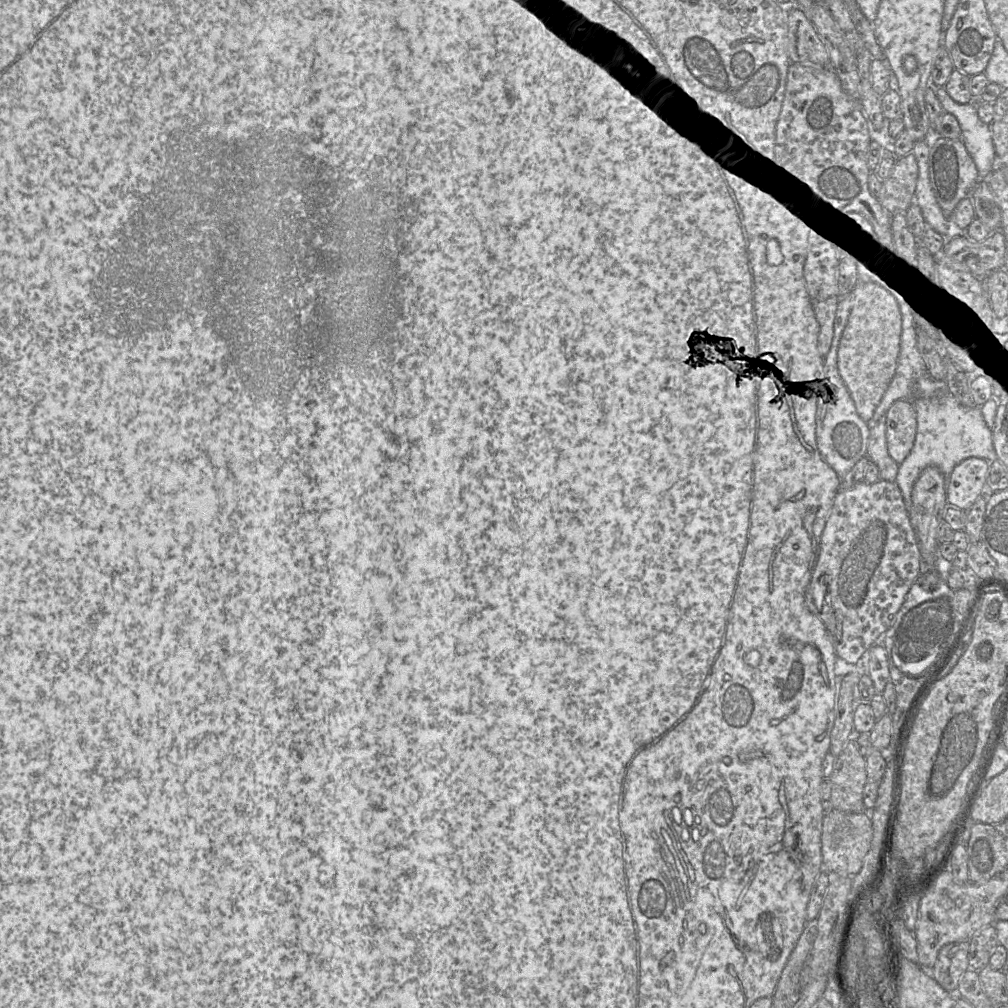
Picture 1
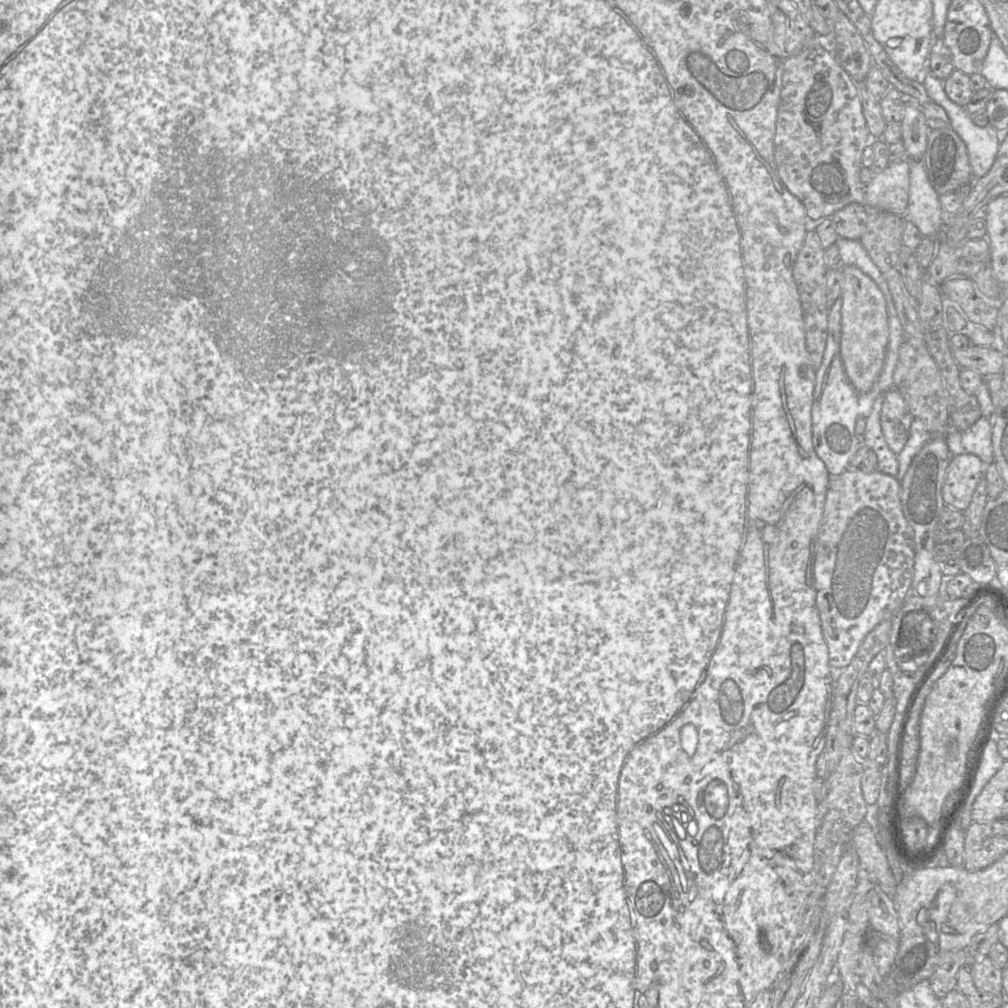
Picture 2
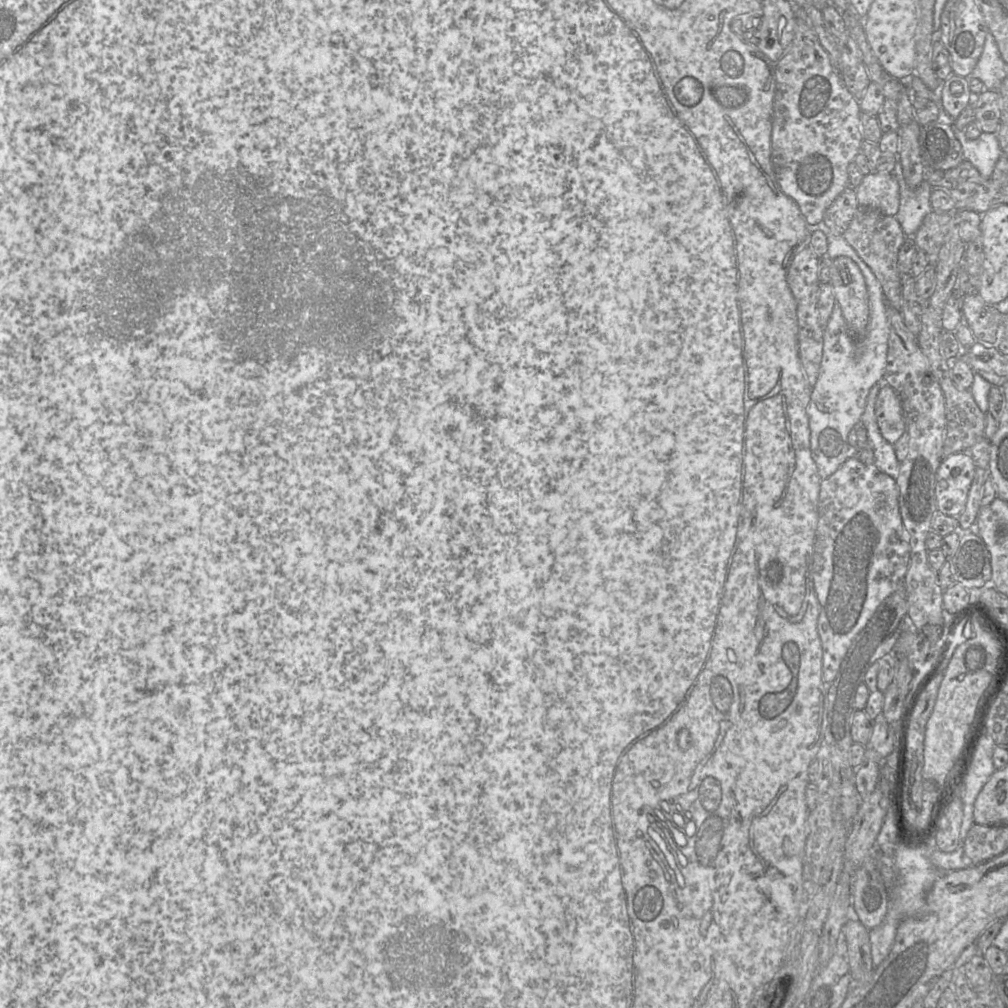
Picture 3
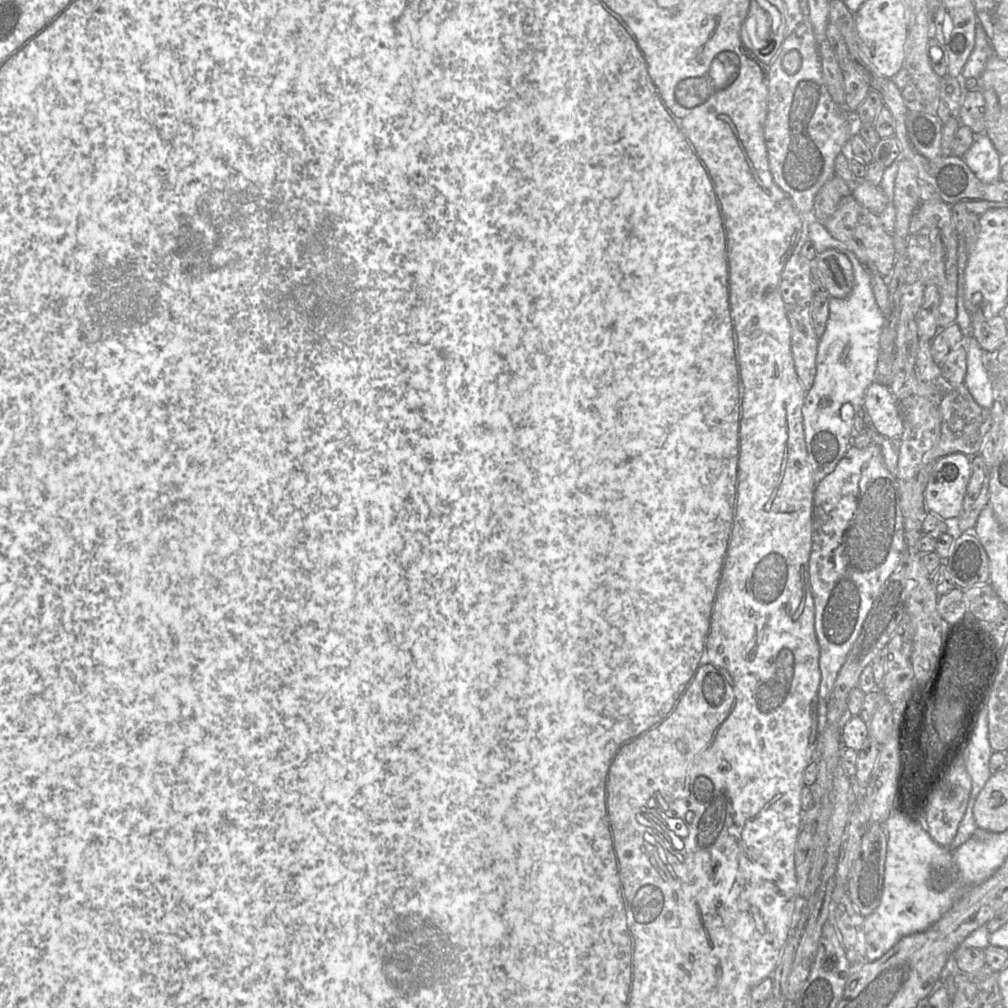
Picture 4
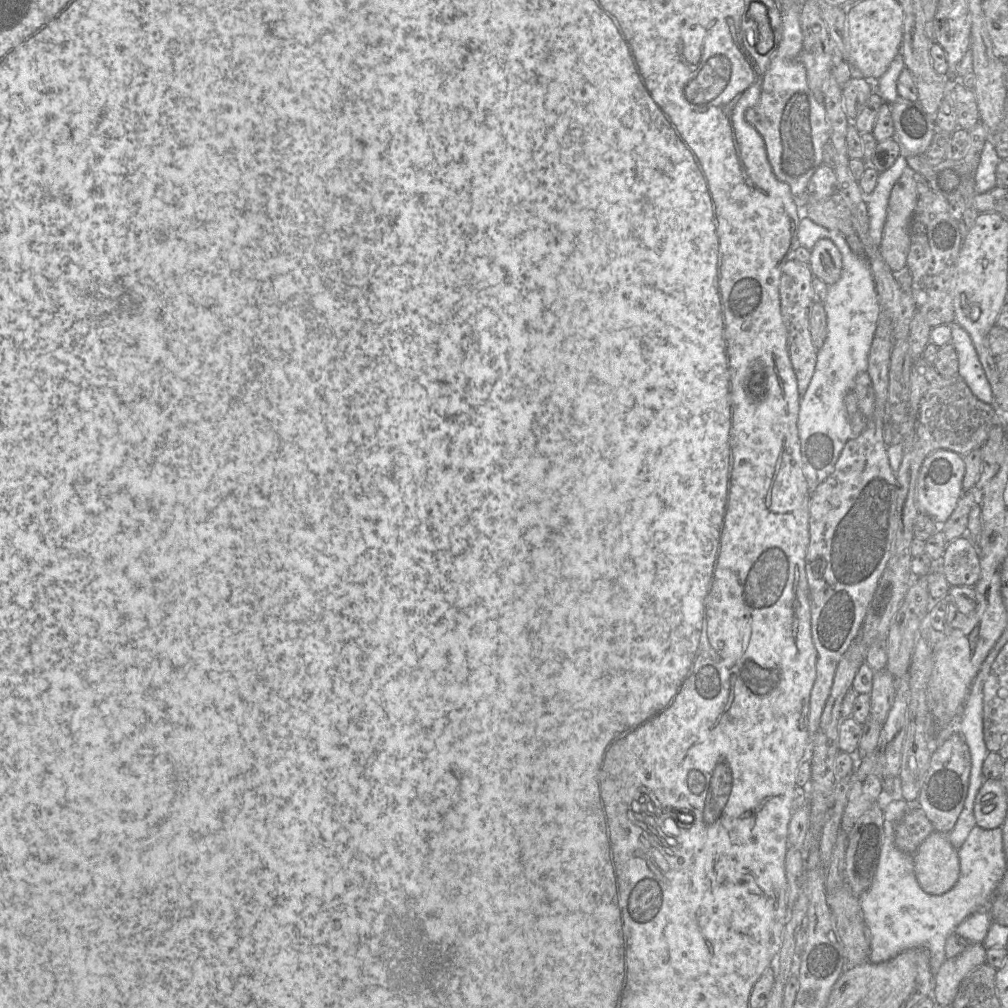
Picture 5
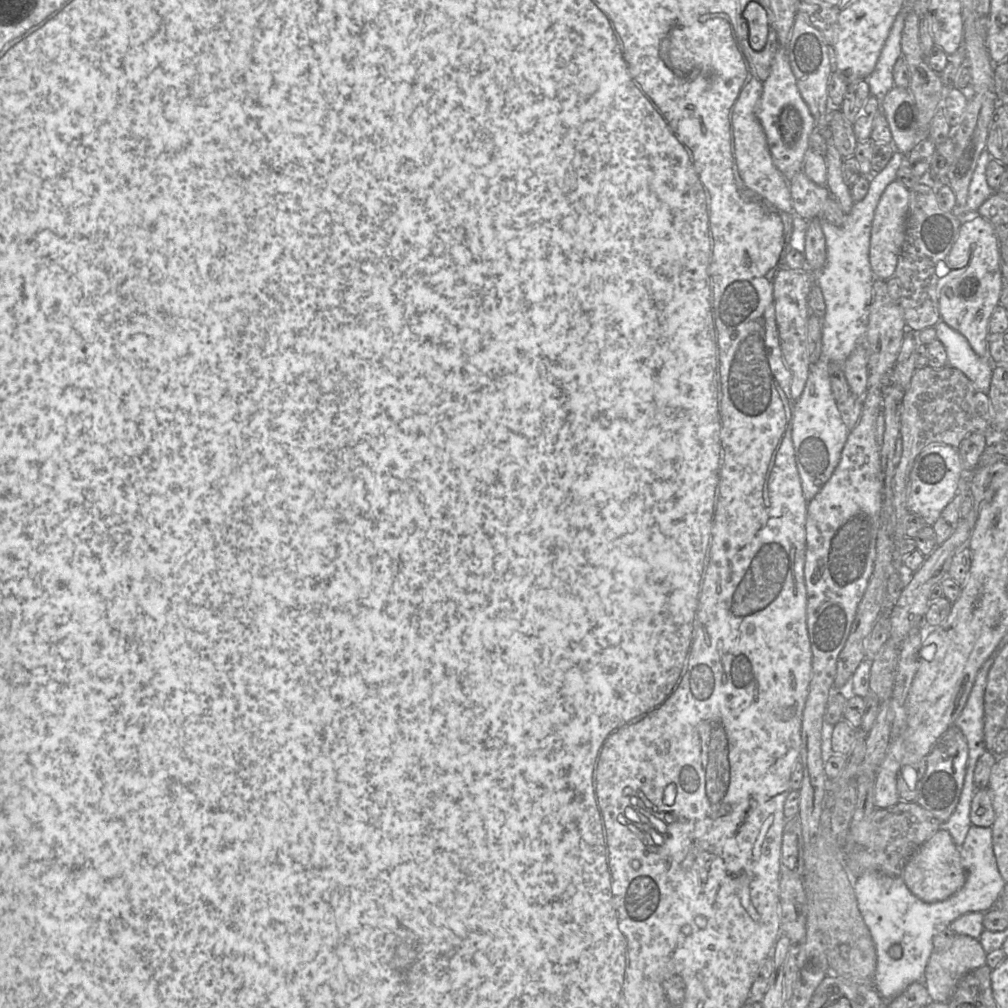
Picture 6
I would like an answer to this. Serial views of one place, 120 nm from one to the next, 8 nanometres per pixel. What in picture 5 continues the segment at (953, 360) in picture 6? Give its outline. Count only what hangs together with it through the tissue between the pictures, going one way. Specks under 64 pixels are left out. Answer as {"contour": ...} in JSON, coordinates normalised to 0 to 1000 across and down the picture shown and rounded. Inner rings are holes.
{"contour":[[[949,320],[936,321],[942,322],[943,325],[943,341],[947,345],[950,353],[950,372],[958,379],[964,390],[973,398],[979,401],[987,401],[986,393],[981,378],[977,372],[974,361],[966,344],[961,331]]]}

